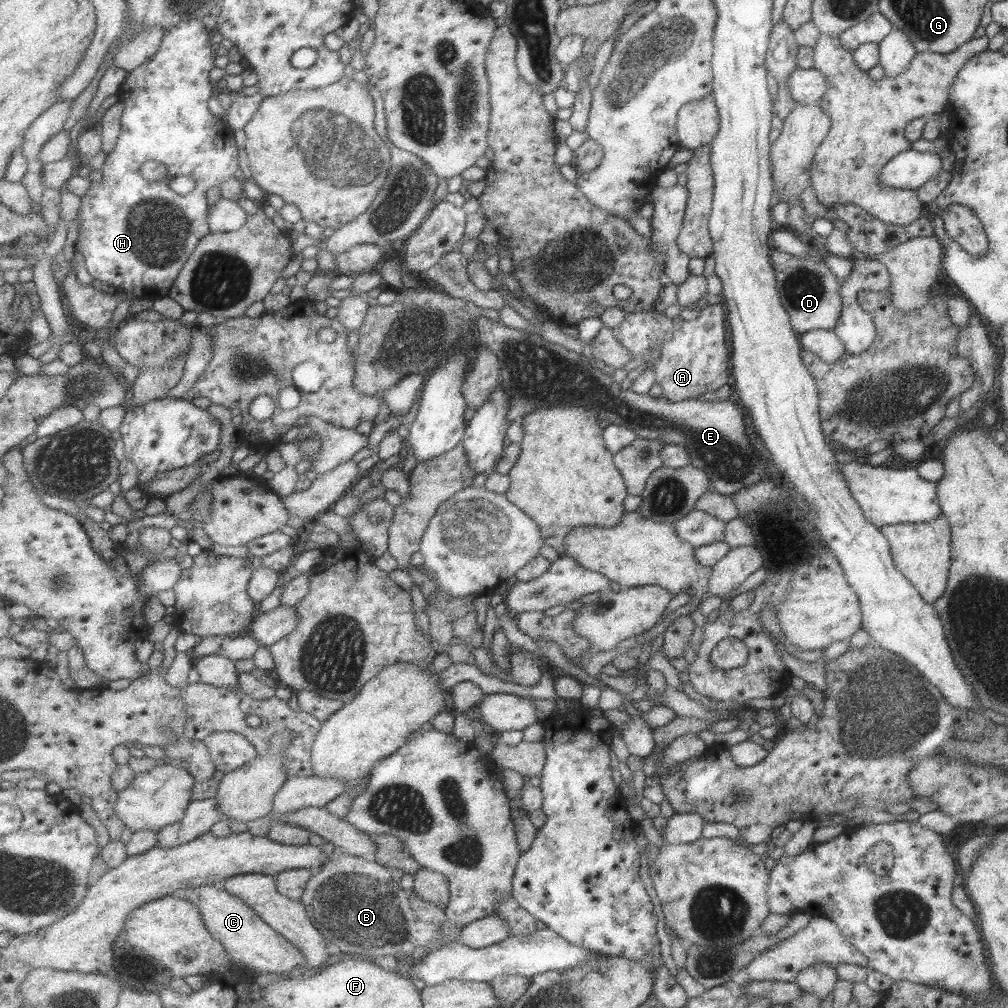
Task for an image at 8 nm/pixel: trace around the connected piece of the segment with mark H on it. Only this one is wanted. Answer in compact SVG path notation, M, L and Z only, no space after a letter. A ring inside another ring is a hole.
M193 19L167 27L165 32L163 45L155 58L128 73L121 86L118 98L126 106L122 116L122 133L117 147L101 167L103 178L99 182L93 181L81 197L79 236L75 246L85 257L88 271L94 278L107 282L112 290L133 293L137 299L152 301L169 297L174 282L198 244L212 233L207 192L213 186L221 186L227 178L245 181L239 168L239 146L233 129L223 116L215 116L207 106L207 102L218 93L216 84L209 80L209 72L216 68L217 52L211 48L216 38L215 30L207 30L202 19ZM149 161L159 161L168 166L165 180L153 182L142 173L142 166ZM181 175L191 176L197 181L195 192L181 196L168 187L169 179Z

